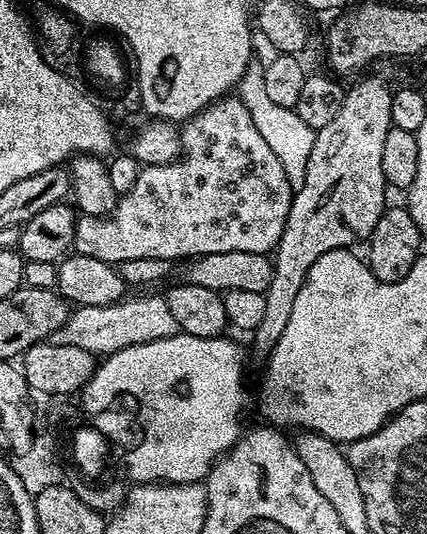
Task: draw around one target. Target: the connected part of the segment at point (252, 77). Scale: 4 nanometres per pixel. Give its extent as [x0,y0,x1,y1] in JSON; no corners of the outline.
[239,61,315,189]

